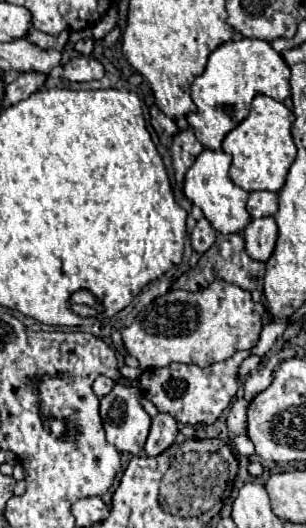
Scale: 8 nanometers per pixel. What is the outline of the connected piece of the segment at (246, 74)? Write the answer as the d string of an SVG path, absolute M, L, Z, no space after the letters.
M231 39L209 55L203 75L195 77L191 85L191 99L197 105L197 111L189 113L187 121L195 129L195 135L205 149L219 151L225 135L249 115L255 95L269 95L277 101L283 101L289 97L289 93L289 67L267 41Z

